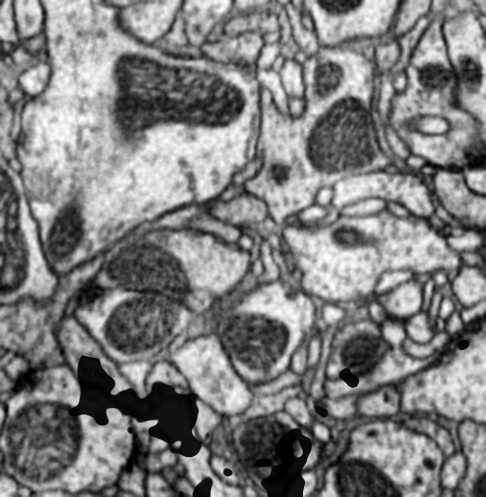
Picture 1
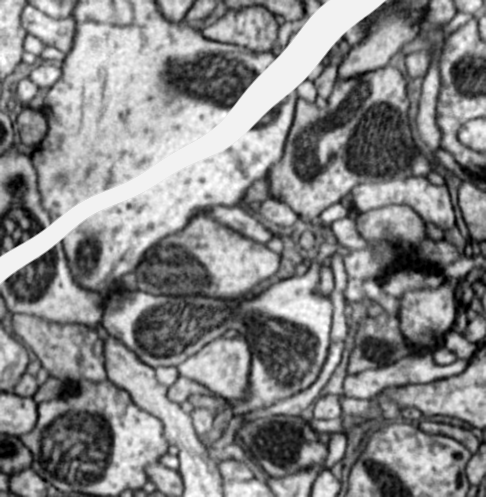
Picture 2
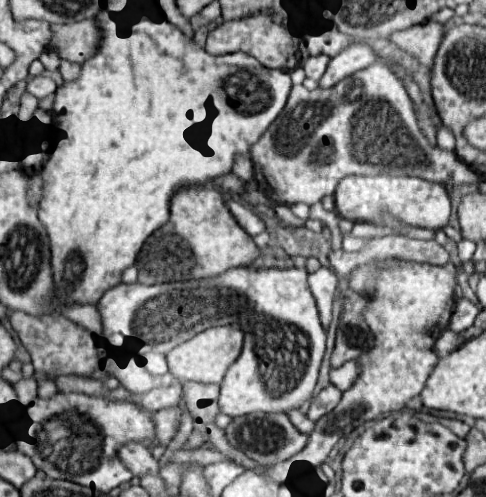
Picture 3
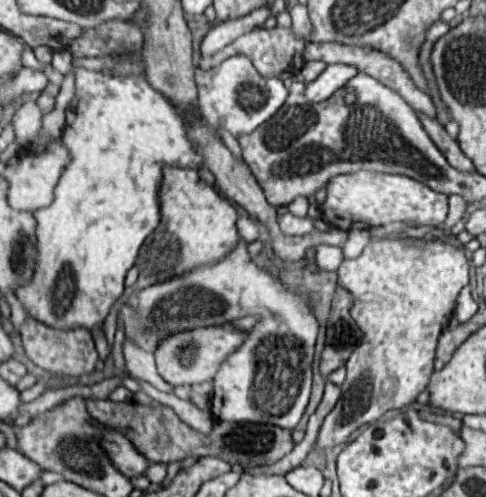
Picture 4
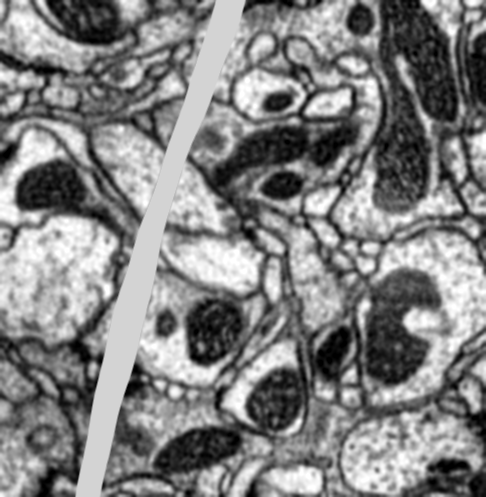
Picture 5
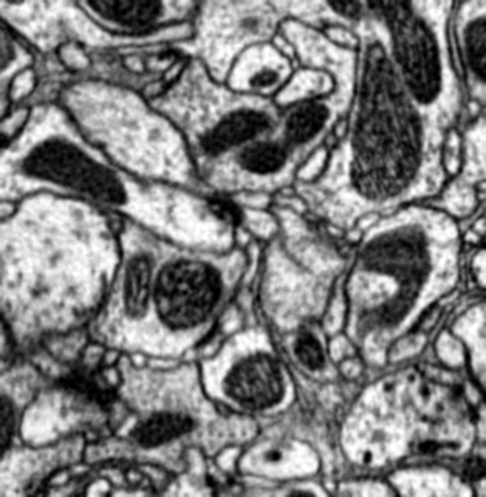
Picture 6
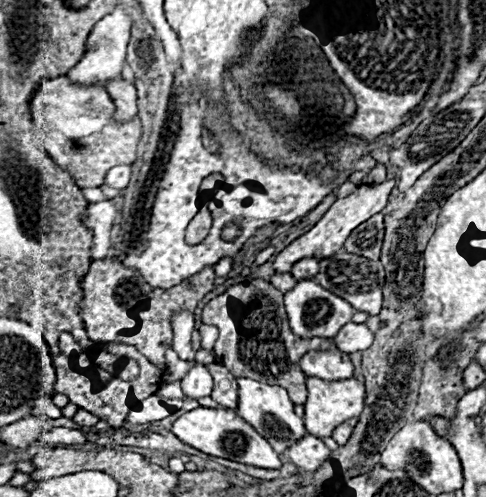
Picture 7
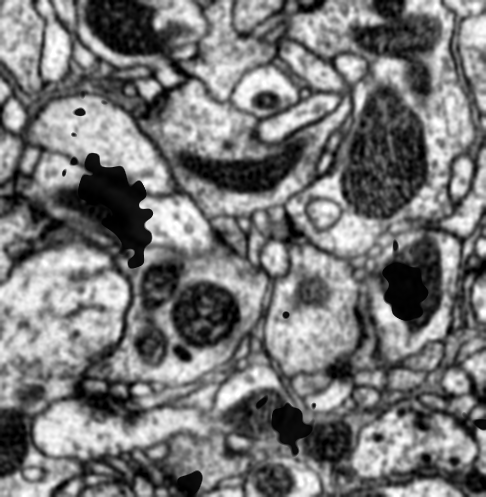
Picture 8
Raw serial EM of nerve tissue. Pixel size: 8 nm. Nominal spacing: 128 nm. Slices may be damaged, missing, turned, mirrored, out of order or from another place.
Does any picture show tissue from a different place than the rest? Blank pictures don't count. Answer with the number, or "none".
7

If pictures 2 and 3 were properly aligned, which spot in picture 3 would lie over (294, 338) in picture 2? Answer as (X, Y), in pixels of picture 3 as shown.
(290, 332)

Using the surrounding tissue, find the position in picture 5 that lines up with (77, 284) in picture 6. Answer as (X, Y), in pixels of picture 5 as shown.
(69, 314)

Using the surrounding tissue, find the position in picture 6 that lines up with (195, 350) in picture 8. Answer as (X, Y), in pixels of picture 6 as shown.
(175, 324)

